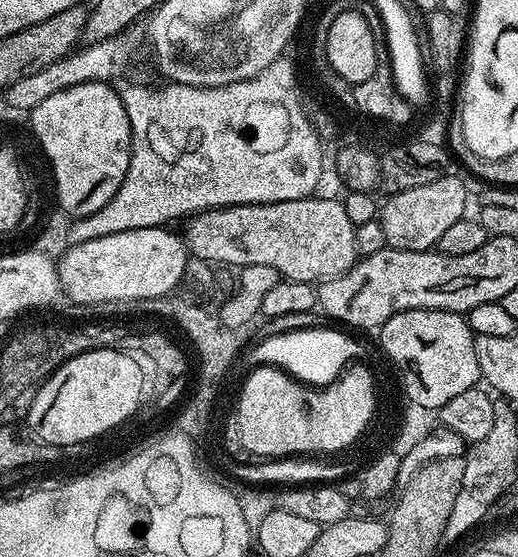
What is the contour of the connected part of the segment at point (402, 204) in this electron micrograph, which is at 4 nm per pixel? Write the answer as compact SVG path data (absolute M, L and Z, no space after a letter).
M453 174L439 177L431 184L417 188L396 191L387 202L384 201L379 221L385 229L388 247L403 251L425 251L434 249L450 225L466 215L467 188L464 182Z

